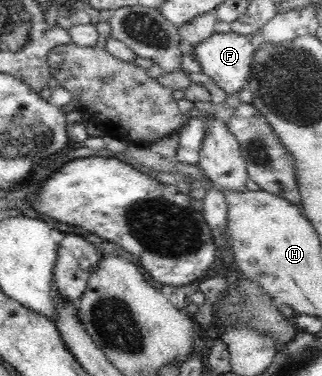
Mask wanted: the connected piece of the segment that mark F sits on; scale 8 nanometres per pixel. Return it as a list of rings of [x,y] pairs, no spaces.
[[[230,31],[210,35],[210,38],[206,38],[202,44],[194,46],[192,56],[200,63],[202,74],[212,78],[217,87],[222,88],[228,94],[238,94],[248,85],[251,70],[250,60],[254,56],[254,50],[250,37]]]

